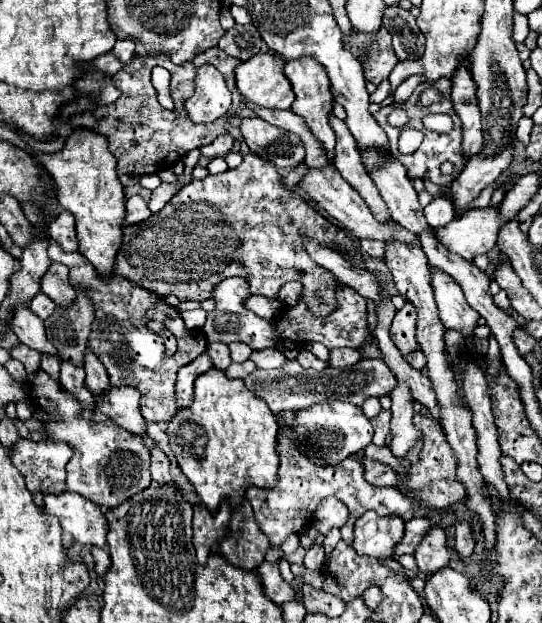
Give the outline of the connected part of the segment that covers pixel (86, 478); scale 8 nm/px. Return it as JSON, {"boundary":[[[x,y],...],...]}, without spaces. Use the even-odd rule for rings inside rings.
{"boundary":[[[37,370],[33,378],[27,382],[27,386],[29,386],[27,390],[29,400],[41,406],[39,408],[41,412],[57,418],[43,422],[45,428],[43,436],[49,440],[67,442],[75,450],[71,460],[67,462],[67,490],[93,500],[101,508],[111,508],[135,496],[139,490],[151,484],[149,448],[145,446],[143,436],[127,432],[113,420],[105,422],[83,420],[79,416],[83,412],[81,402],[73,394],[65,392],[65,388],[43,370]]]}

